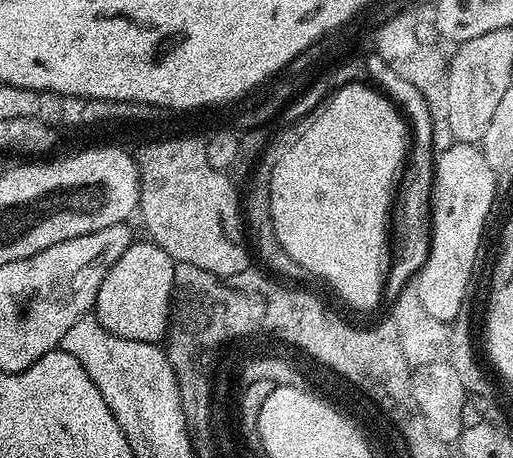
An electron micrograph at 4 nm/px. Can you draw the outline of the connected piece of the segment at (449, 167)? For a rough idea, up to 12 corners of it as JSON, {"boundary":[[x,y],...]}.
{"boundary":[[482,147],[435,157],[431,253],[418,299],[453,321],[475,272],[497,177]]}

